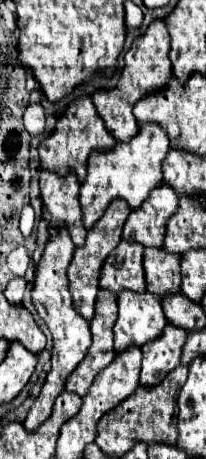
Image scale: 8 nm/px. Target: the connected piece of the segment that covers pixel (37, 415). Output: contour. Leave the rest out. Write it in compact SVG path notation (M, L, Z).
M55 229L55 233L51 233L47 239L45 251L37 263L37 269L35 269L31 297L33 297L33 305L35 305L37 313L49 325L49 331L53 335L53 357L51 357L51 371L47 373L41 393L35 399L35 405L29 409L27 419L25 419L25 427L29 431L37 429L51 415L51 407L55 403L55 397L63 391L67 375L77 367L77 363L85 357L85 353L91 345L89 323L87 323L87 319L79 317L79 313L73 309L71 293L67 289L67 285L69 285L67 283L67 265L71 263L73 251L75 251L75 245L73 245L71 237L67 237L67 229Z

